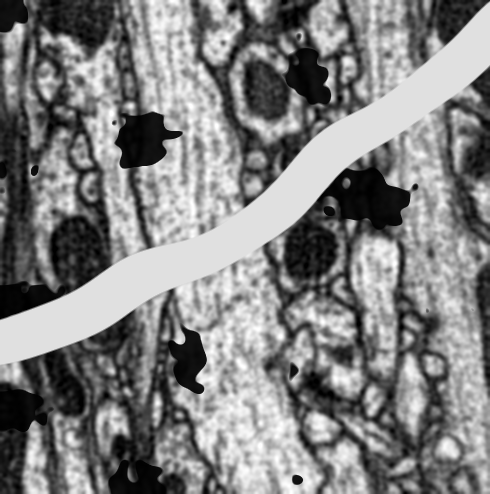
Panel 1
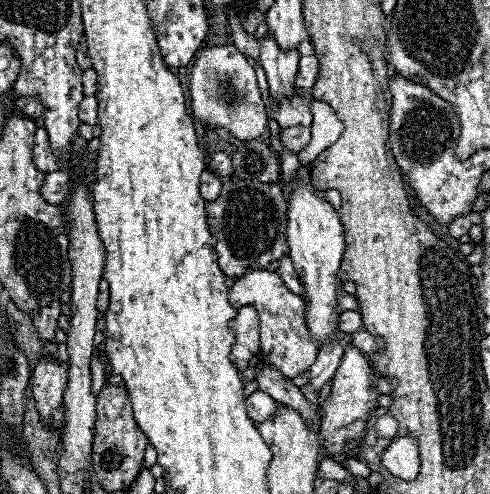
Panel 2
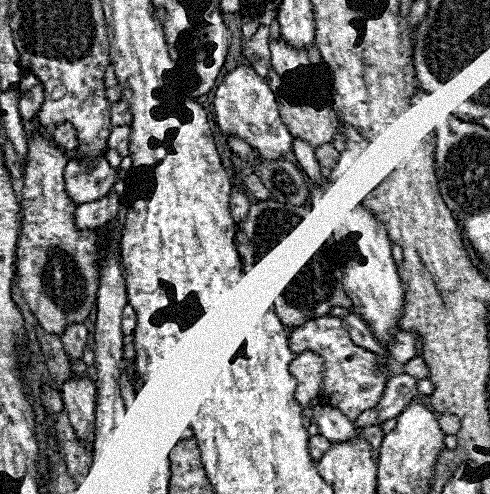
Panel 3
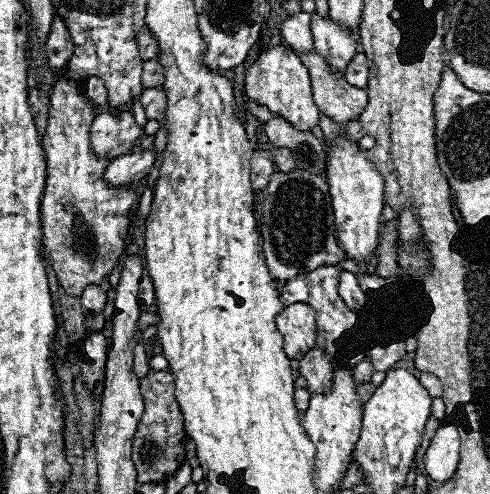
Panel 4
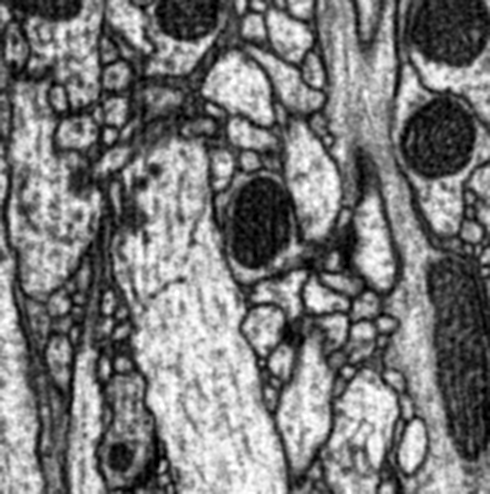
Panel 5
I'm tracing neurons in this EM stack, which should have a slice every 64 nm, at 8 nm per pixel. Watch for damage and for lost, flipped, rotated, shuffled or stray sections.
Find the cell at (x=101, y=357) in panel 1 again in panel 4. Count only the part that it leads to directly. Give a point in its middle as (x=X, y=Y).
(x=94, y=301)

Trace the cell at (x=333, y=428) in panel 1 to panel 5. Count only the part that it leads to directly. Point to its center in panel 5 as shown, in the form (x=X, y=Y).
(x=271, y=396)

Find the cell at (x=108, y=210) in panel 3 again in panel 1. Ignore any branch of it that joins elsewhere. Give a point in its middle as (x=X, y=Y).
(x=89, y=190)

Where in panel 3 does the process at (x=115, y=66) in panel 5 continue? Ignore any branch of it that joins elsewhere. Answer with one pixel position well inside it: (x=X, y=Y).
(x=121, y=115)

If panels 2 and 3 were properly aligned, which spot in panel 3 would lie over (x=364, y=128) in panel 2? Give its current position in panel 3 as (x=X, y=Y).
(x=414, y=169)

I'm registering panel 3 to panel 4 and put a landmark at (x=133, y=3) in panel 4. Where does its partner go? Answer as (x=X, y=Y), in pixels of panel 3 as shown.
(x=99, y=41)

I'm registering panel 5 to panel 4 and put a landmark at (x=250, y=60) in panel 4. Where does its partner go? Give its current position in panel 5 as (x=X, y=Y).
(x=208, y=65)

